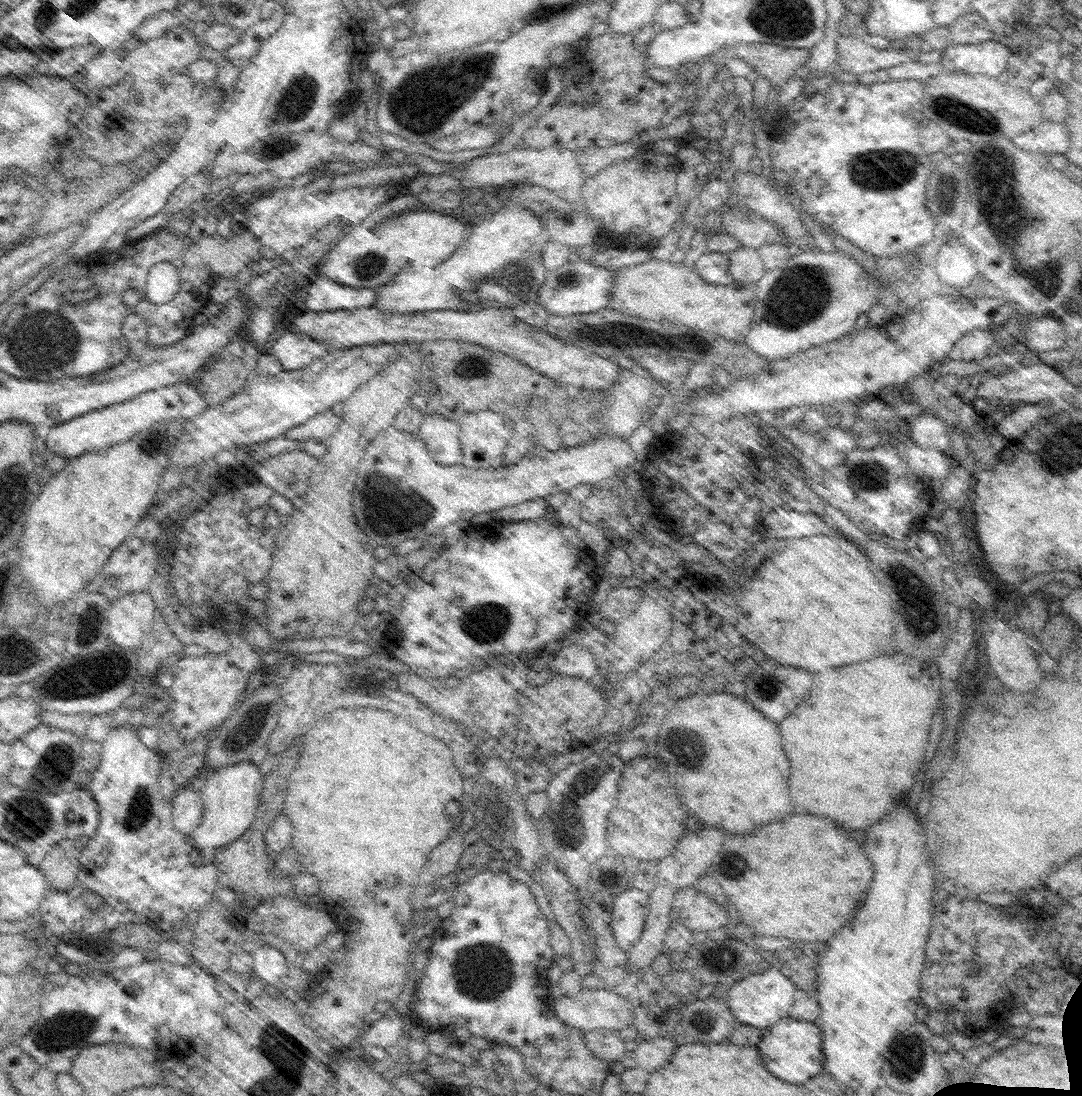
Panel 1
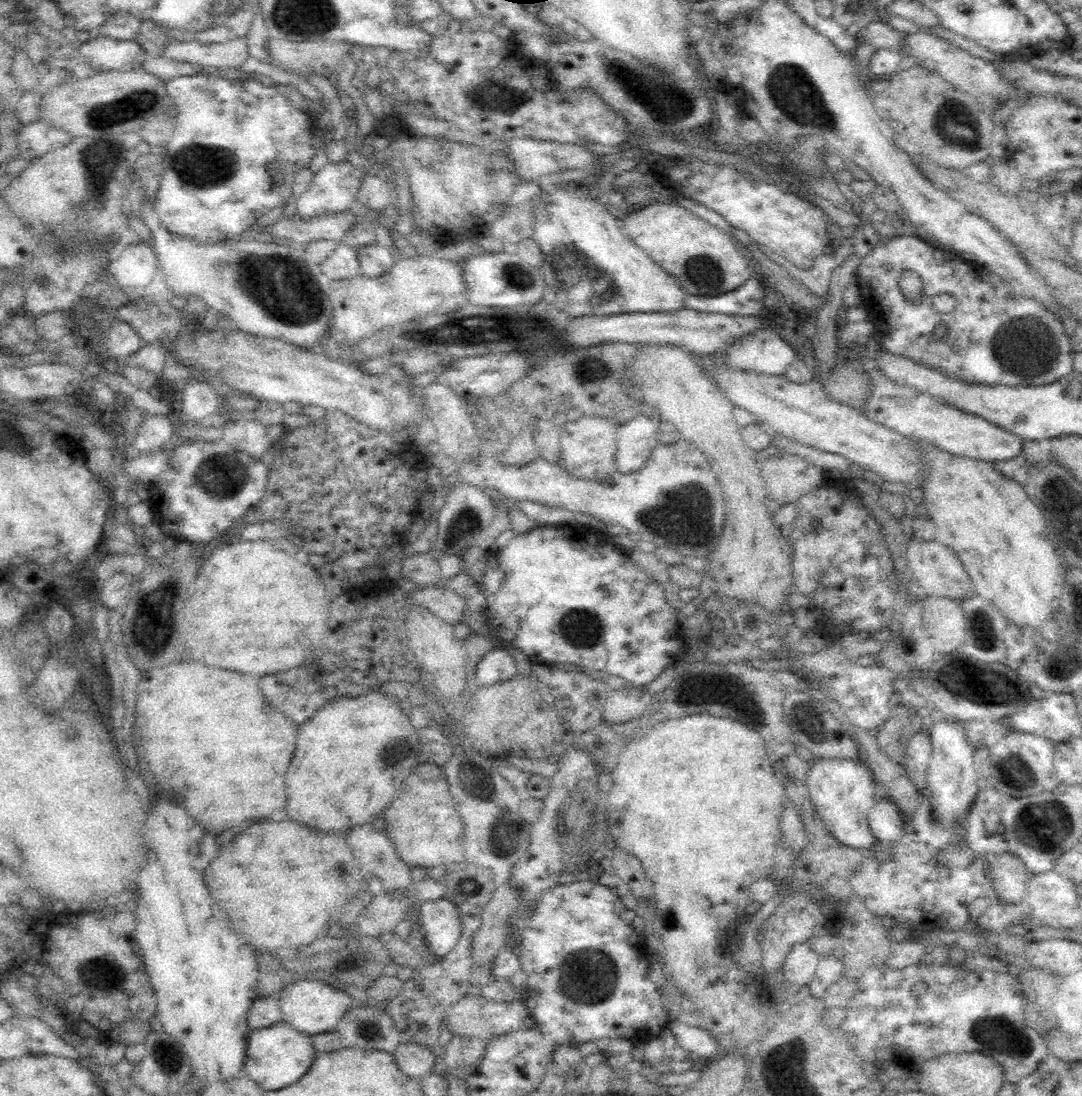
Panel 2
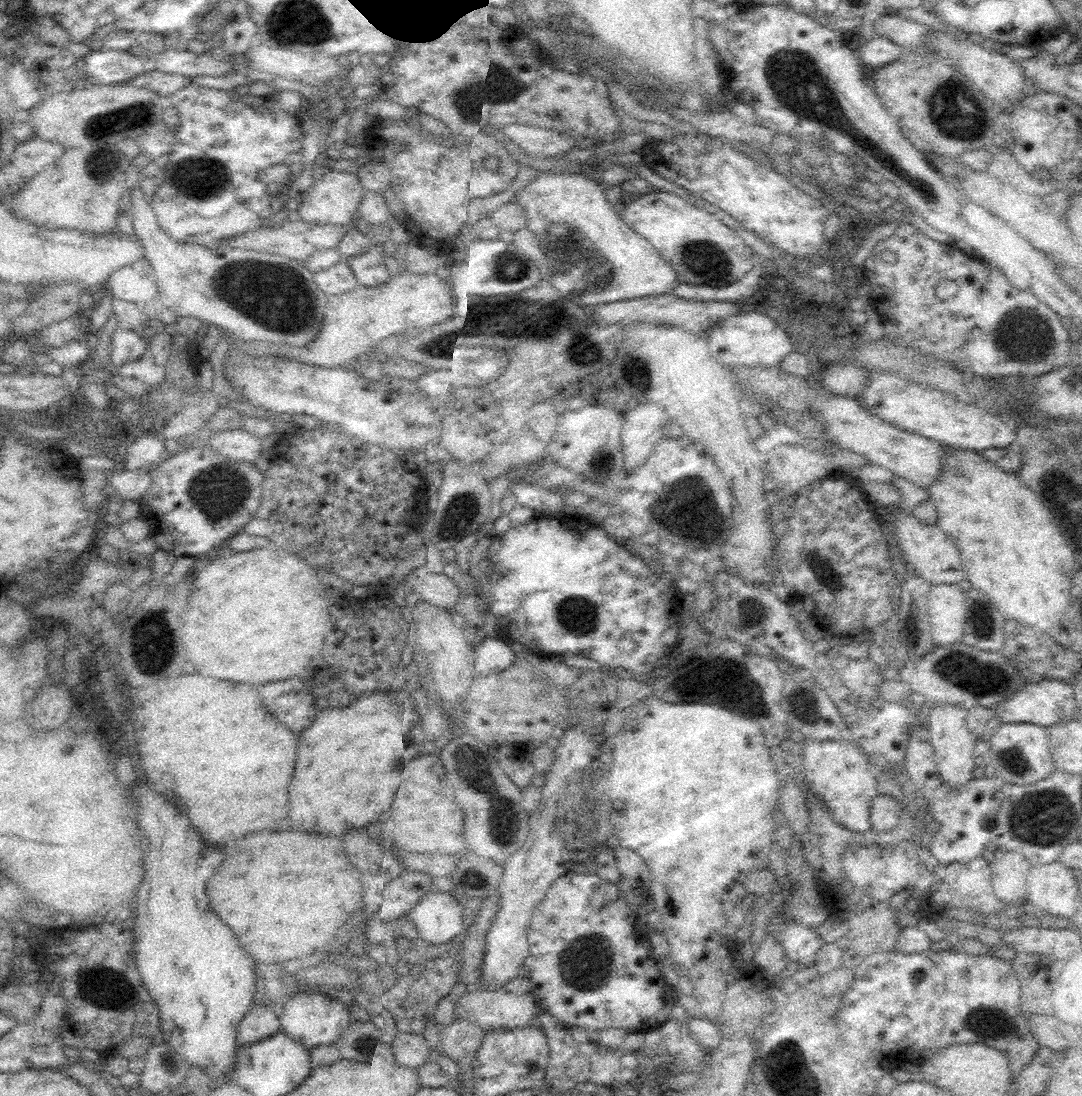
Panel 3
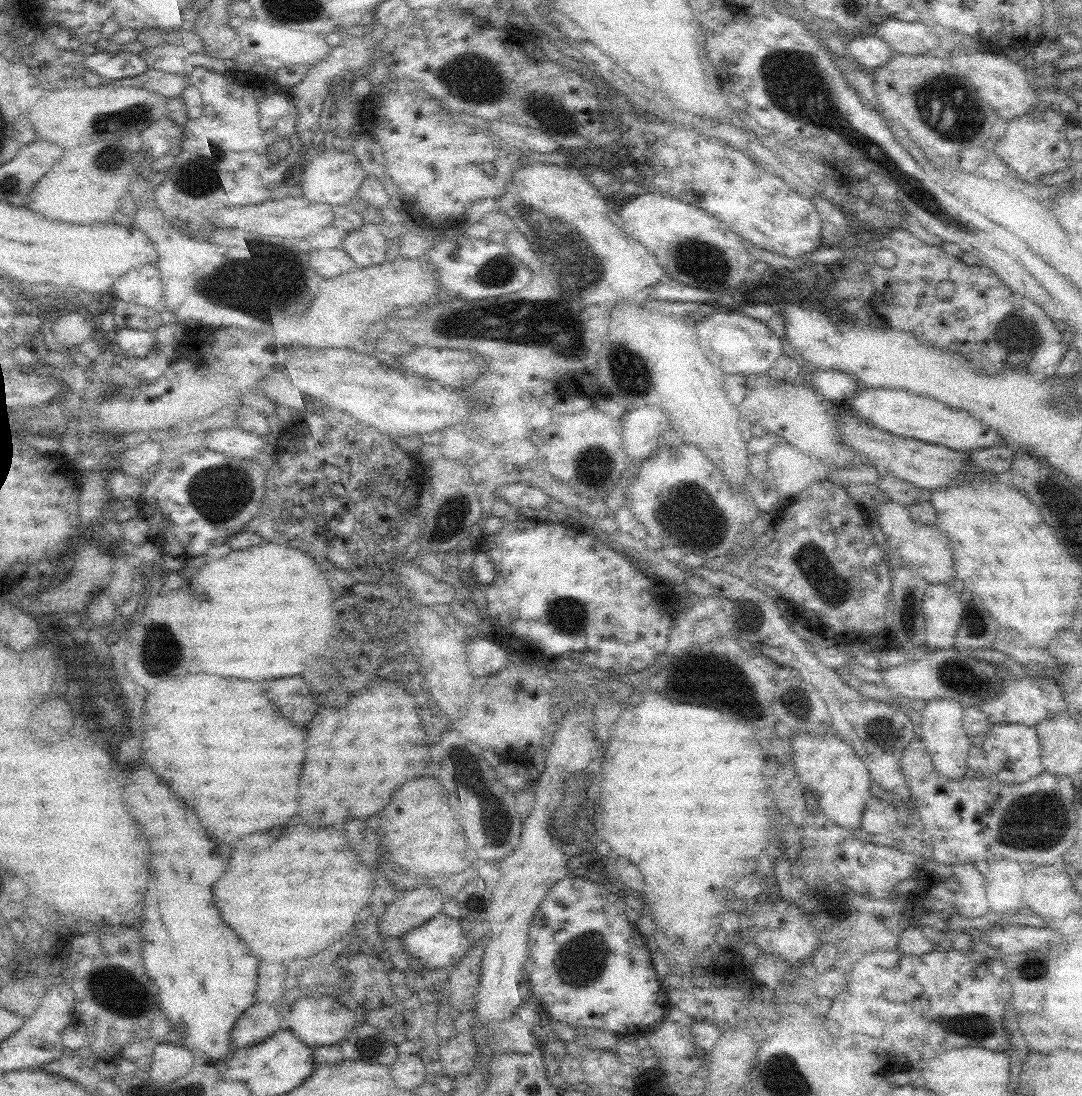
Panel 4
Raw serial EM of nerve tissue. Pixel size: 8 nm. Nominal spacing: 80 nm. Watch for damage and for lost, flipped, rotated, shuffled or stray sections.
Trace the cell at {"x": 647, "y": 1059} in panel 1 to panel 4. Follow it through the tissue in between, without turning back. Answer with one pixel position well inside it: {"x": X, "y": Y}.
{"x": 408, "y": 1071}

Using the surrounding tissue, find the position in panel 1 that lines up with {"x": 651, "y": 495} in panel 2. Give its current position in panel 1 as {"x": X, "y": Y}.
{"x": 422, "y": 489}

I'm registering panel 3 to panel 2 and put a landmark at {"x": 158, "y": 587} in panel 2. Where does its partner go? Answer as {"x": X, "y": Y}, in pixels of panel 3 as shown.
{"x": 157, "y": 598}

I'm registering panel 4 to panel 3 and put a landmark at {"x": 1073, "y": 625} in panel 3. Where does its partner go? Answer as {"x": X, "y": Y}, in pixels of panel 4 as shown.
{"x": 1069, "y": 627}

